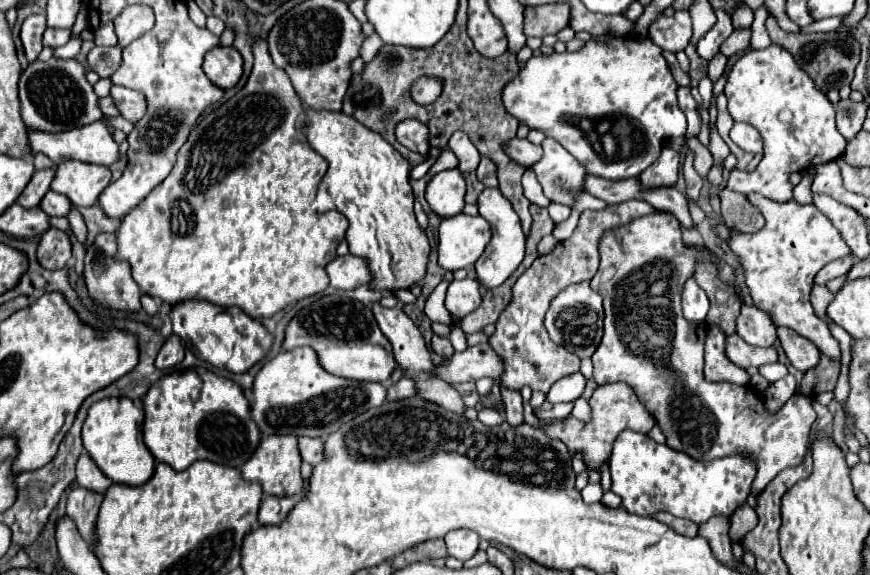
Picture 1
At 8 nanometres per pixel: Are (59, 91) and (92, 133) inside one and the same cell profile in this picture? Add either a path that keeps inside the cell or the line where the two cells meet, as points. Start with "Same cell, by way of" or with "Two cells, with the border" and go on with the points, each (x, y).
Two cells, with the border (27, 128), (33, 129), (34, 131), (59, 133), (64, 131), (71, 131), (73, 128), (83, 127), (87, 124), (92, 124), (101, 121)

